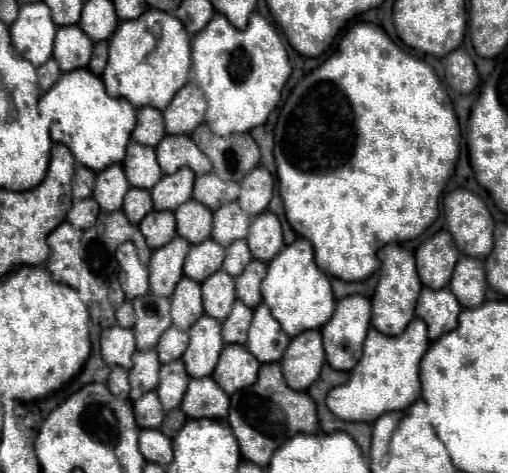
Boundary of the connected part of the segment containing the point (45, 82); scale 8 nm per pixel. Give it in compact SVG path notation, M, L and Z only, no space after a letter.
M50 57L44 65L40 65L38 69L38 85L42 89L42 93L46 93L54 83L56 79L60 77L60 69L58 69L58 63L54 61L54 57Z

